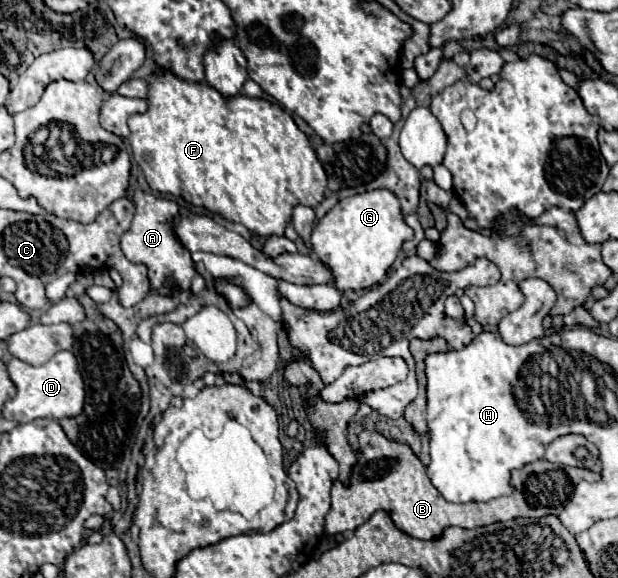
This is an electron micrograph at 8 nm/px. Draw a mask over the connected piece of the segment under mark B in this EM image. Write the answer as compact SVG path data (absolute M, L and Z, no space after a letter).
M375 431L359 433L359 459L351 469L349 485L341 481L333 483L331 489L331 511L327 513L325 533L329 537L353 531L363 525L375 511L383 509L391 515L397 529L415 539L433 539L445 527L457 525L463 529L477 529L491 525L495 521L509 521L517 517L545 517L557 515L561 511L561 491L571 487L571 479L561 465L539 459L511 473L513 493L507 497L497 497L491 501L471 501L471 503L449 503L431 485L427 471L419 457L409 449L409 445L399 445Z

